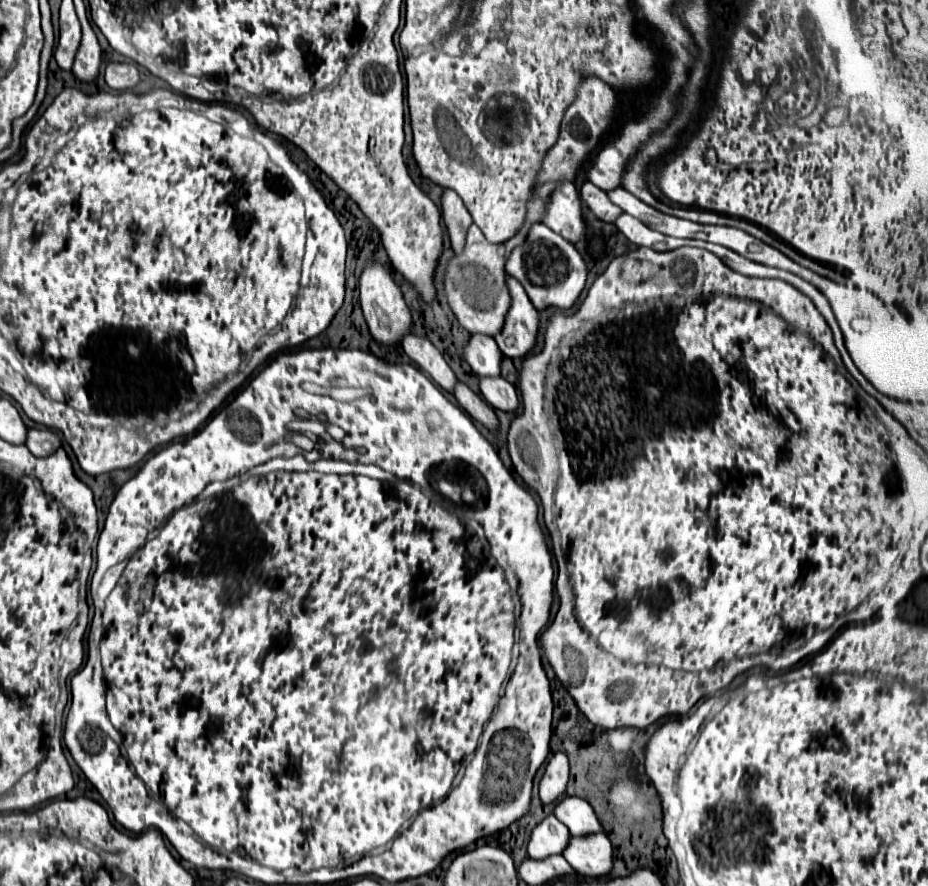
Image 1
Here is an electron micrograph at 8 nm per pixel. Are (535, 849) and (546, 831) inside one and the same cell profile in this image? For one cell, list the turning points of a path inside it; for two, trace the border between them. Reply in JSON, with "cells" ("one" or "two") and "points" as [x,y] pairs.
{"cells":"one","points":[[537,839]]}

